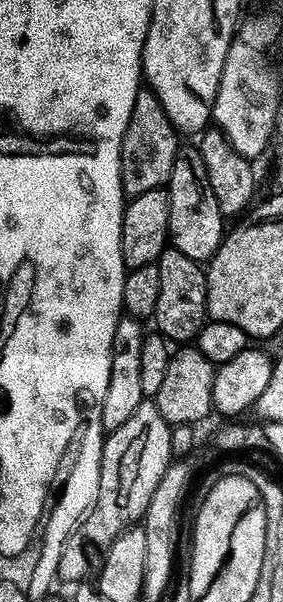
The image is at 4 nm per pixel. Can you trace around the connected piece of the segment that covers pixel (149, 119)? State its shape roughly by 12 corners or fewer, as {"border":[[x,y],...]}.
{"border":[[141,87],[122,138],[125,197],[165,187],[178,133]]}

